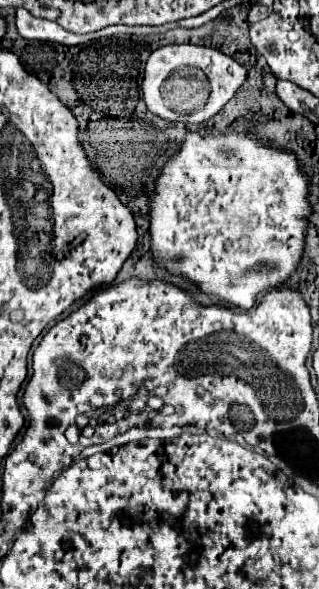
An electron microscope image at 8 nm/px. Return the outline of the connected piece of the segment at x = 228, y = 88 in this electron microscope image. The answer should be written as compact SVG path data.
M168 44L154 50L144 68L142 92L150 112L170 122L202 122L220 112L248 80L248 70L210 46Z

